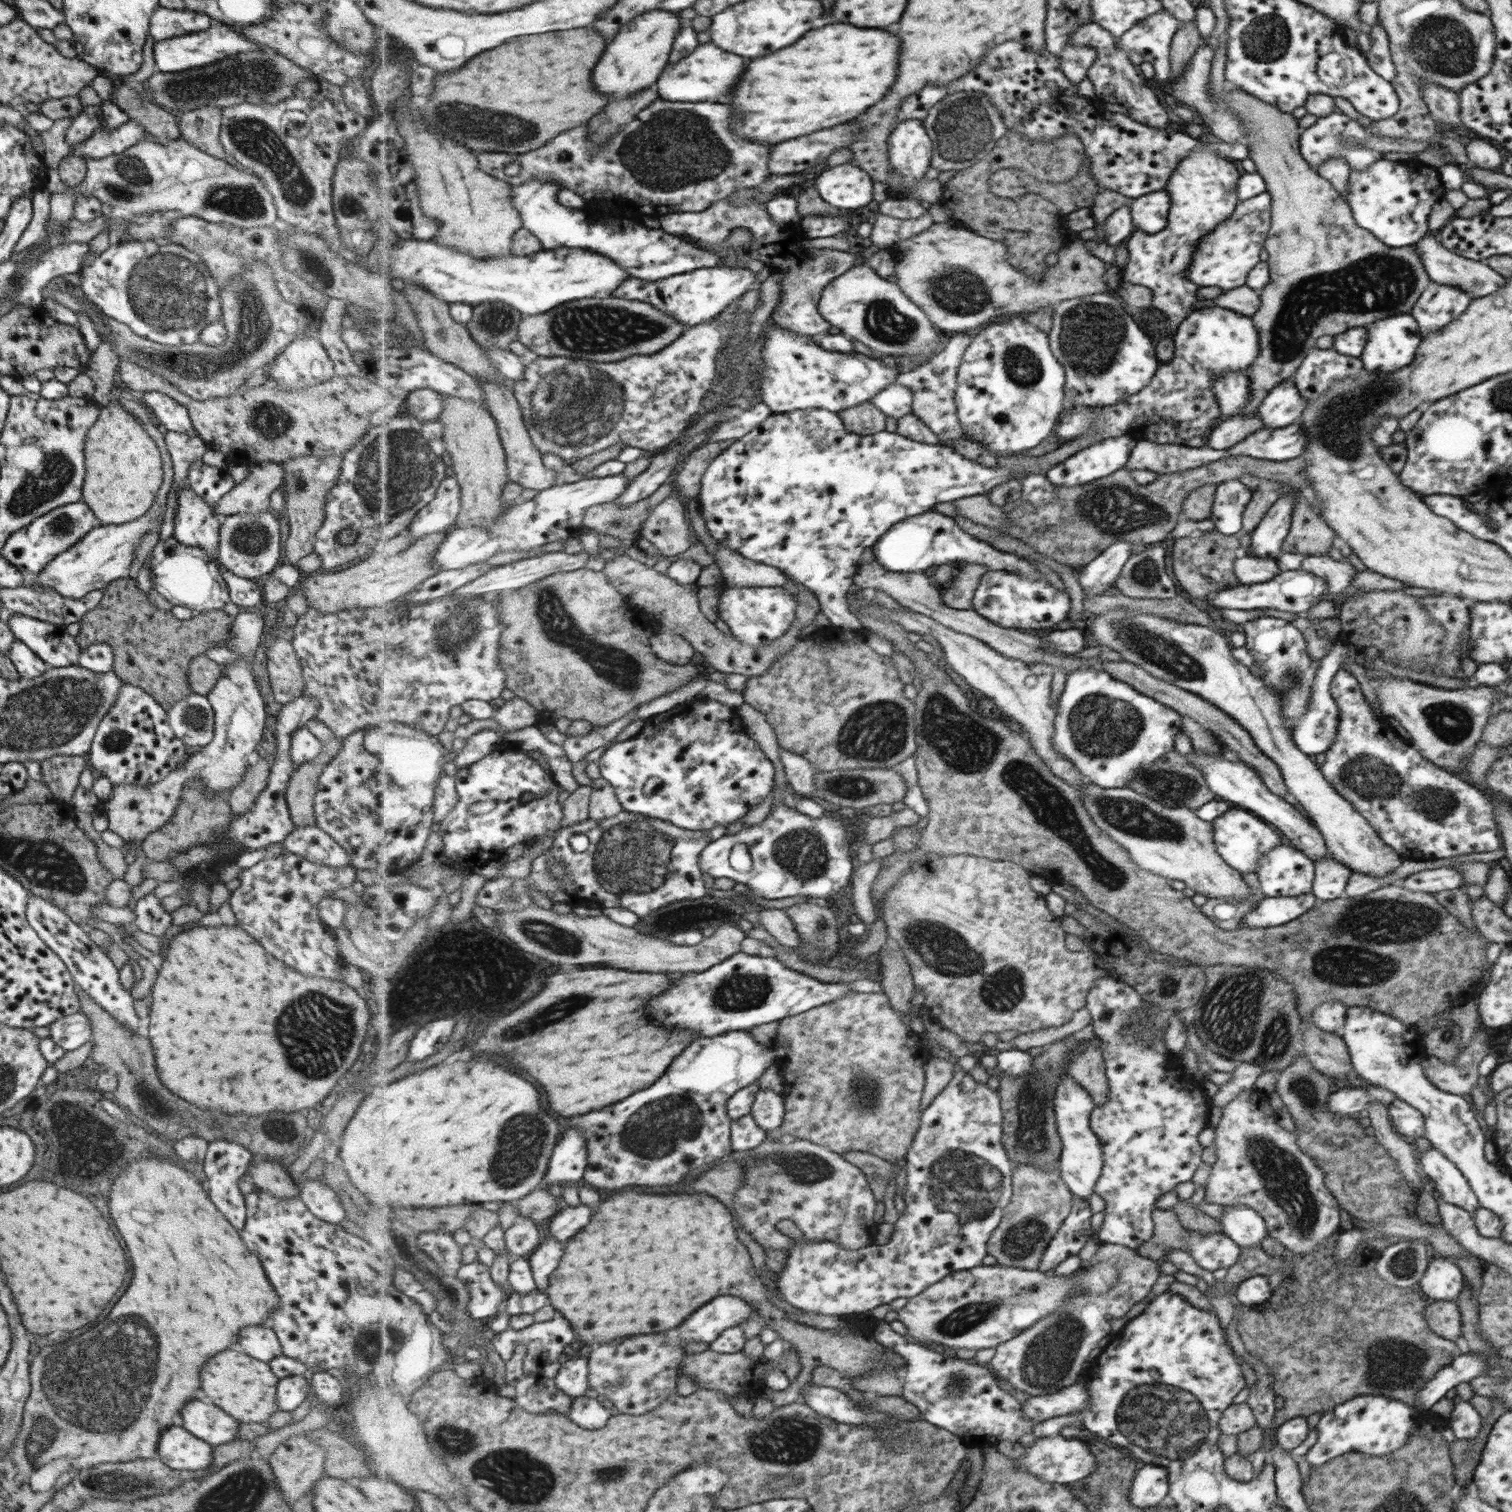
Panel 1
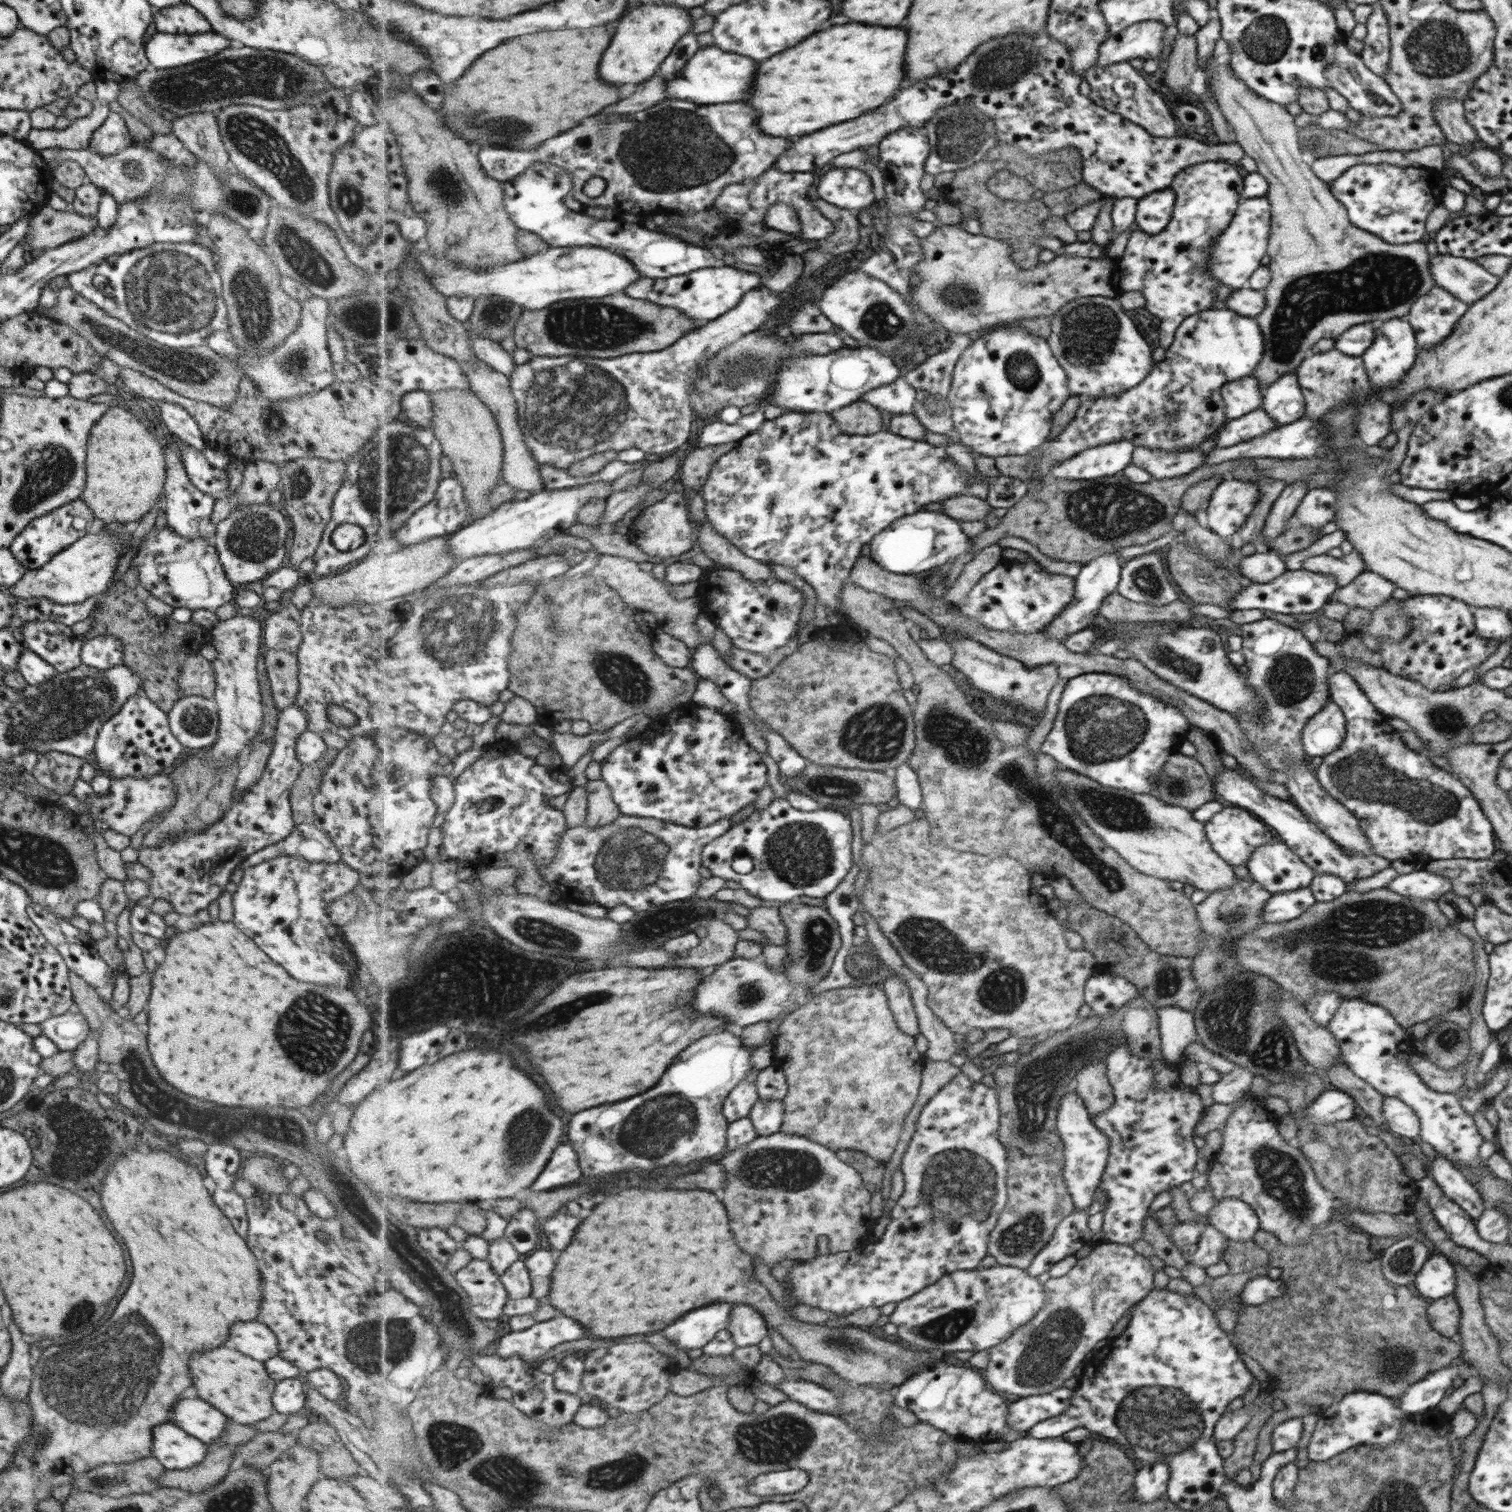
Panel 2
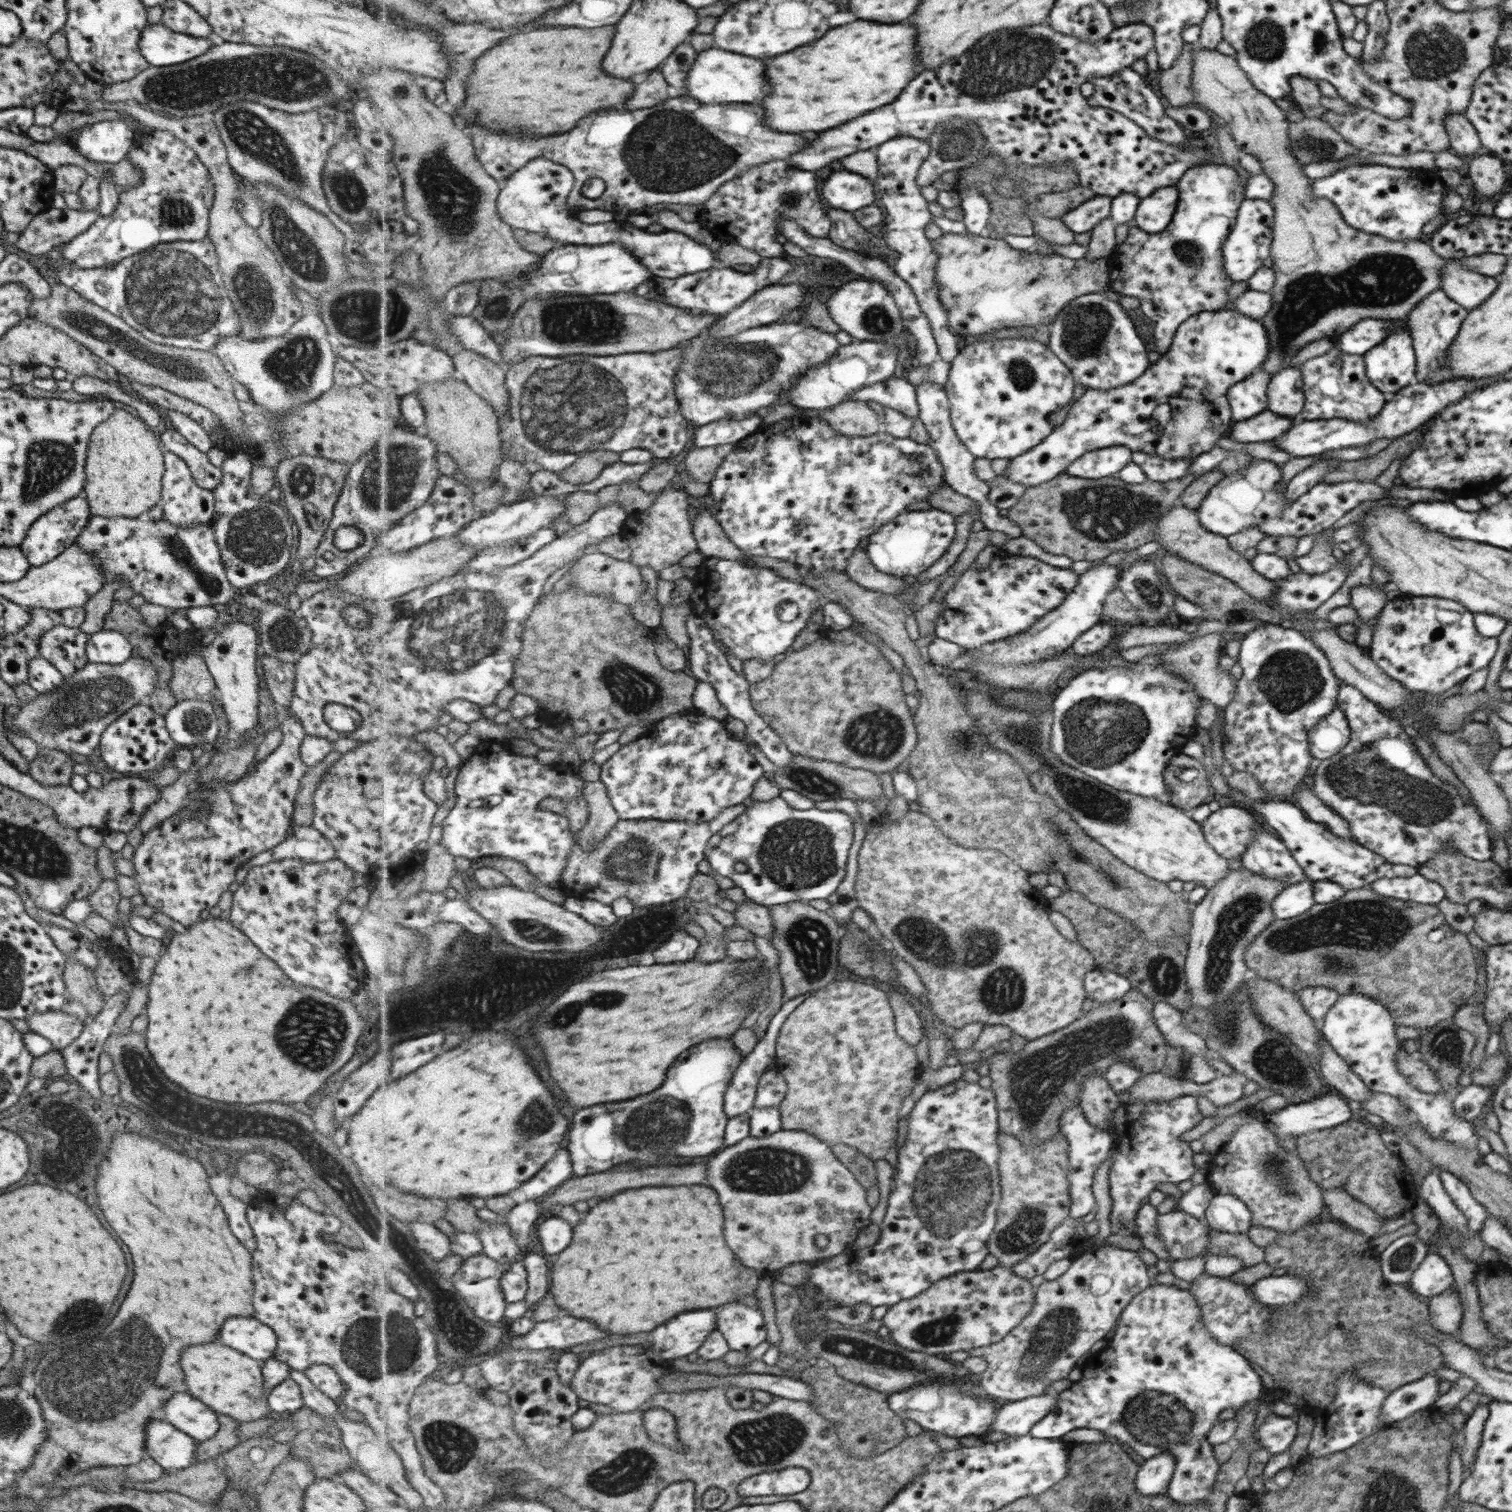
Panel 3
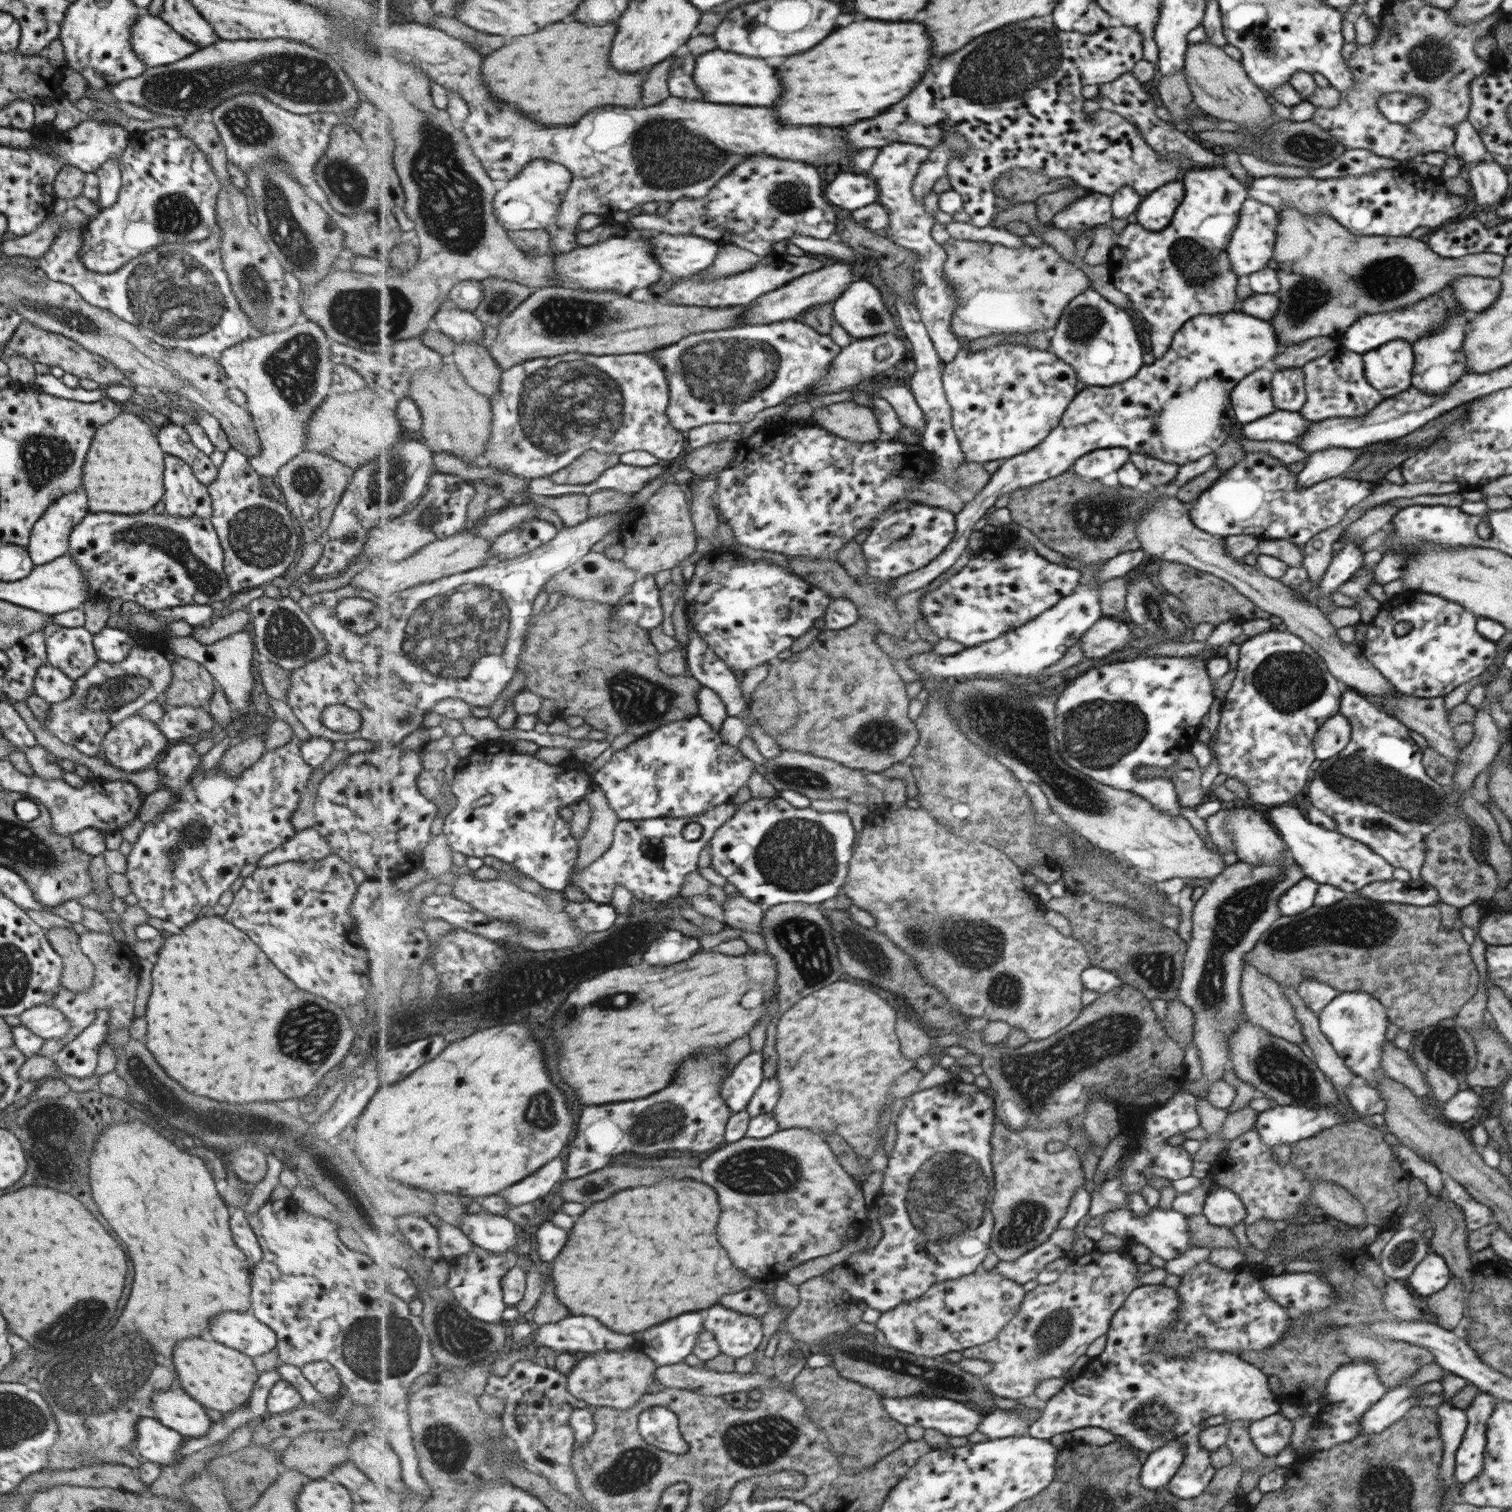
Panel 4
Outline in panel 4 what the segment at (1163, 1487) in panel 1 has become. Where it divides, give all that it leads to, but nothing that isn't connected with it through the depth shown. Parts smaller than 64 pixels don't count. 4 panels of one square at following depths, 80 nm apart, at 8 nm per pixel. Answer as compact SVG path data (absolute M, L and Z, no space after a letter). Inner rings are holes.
M1168 1442L1147 1455L1142 1468L1142 1483L1147 1490L1160 1489L1175 1474L1184 1457L1184 1442Z

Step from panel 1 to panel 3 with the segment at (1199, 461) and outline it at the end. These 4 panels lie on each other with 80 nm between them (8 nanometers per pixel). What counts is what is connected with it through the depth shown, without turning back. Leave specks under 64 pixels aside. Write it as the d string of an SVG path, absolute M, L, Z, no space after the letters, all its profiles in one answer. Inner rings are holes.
M1133 452L1132 462L1151 482L1167 482L1187 474L1190 460L1186 458L1159 458L1158 455Z

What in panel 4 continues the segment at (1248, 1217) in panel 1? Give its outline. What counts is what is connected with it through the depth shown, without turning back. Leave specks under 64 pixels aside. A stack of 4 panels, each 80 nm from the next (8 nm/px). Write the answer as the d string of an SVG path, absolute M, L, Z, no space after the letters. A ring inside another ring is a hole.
M1213 1185L1205 1197L1201 1214L1209 1224L1231 1228L1243 1220L1246 1212L1234 1192Z

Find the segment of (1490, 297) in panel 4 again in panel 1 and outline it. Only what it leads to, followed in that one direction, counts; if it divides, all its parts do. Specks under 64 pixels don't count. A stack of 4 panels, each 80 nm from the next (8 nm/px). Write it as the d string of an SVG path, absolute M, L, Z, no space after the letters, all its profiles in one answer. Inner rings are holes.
M1431 231L1424 234L1419 239L1419 242L1411 245L1421 259L1422 265L1429 275L1429 281L1447 286L1457 286L1459 290L1465 290L1471 300L1493 294L1506 284L1507 278L1504 278L1492 267L1487 266L1485 262L1472 261L1468 258L1461 258L1458 254L1453 254L1453 252L1447 250L1441 242L1435 242L1435 240L1429 236L1429 233L1431 233Z

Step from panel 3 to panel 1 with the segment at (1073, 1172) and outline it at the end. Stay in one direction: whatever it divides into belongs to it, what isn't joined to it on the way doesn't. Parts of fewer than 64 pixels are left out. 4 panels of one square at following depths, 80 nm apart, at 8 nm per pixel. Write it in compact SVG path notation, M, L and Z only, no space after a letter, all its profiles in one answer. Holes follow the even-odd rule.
M1064 1074L1056 1084L1054 1094L1054 1119L1057 1123L1058 1137L1062 1150L1059 1162L1062 1181L1073 1196L1087 1199L1094 1192L1094 1186L1101 1176L1105 1157L1102 1154L1101 1139L1090 1126L1091 1112L1096 1107L1091 1097L1070 1076Z

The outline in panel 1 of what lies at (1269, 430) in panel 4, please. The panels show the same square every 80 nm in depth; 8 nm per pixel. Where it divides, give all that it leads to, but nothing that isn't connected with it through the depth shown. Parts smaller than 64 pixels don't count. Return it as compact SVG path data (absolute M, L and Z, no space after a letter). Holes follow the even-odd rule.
M1256 410L1255 413L1235 415L1215 424L1205 436L1204 443L1214 450L1227 450L1262 427Z

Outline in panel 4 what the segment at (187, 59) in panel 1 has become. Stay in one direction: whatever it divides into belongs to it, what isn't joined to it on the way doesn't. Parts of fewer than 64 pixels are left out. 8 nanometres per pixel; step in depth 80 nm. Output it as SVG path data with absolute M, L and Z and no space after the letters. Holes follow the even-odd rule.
M142 11L130 28L130 45L135 56L146 67L171 64L198 48L179 36L159 17Z

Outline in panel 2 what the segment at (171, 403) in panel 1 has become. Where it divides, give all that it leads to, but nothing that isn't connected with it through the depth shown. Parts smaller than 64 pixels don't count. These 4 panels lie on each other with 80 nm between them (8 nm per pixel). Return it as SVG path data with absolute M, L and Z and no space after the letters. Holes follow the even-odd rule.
M157 400L155 403L159 403L161 422L165 424L170 435L179 438L197 451L202 452L207 448L208 444L203 440L197 423L184 408L162 400Z

